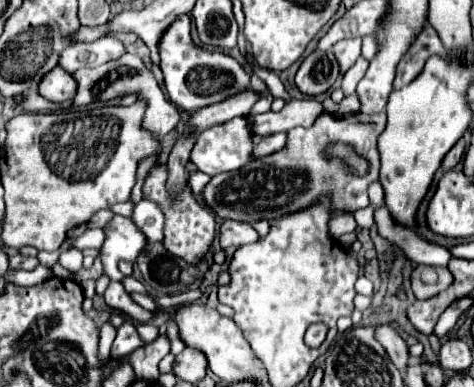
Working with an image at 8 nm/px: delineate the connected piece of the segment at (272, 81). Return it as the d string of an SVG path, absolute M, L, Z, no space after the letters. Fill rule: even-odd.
M255 67L255 75L257 75L257 77L261 77L261 79L265 81L265 85L267 85L267 89L269 89L269 93L271 93L271 95L281 97L281 99L285 99L285 101L289 101L289 99L291 99L275 71L267 71L267 69L261 69L261 67Z

